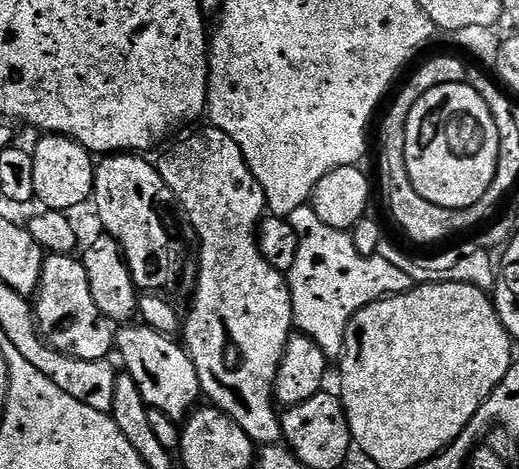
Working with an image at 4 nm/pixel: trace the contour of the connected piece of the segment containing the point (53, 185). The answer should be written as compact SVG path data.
M43 134L40 139L35 150L30 151L33 160L33 188L38 205L49 210L74 211L74 206L92 197L96 159L90 150L60 134Z

